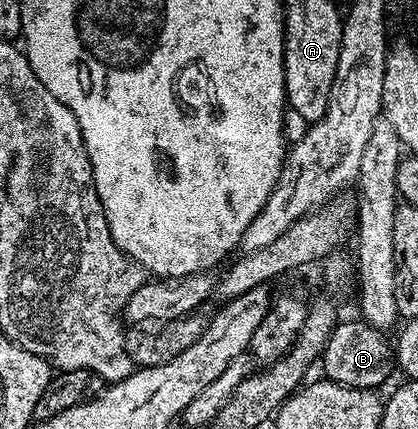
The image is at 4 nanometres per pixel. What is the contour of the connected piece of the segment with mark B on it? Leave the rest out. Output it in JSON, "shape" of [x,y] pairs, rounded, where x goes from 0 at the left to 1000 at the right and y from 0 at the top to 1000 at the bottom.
{"shape":[[[864,741],[821,744],[799,765],[785,788],[780,818],[766,832],[766,858],[773,858],[778,883],[821,895],[835,904],[911,907],[911,895],[945,865],[945,814],[923,795],[926,776],[911,765],[892,765]]]}

